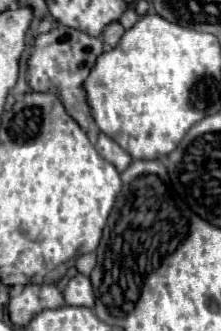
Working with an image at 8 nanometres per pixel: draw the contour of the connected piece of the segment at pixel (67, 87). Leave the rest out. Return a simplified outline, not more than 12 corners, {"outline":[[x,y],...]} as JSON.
{"outline":[[57,25],[35,39],[33,91],[61,97],[95,143],[81,83],[103,41]]}

